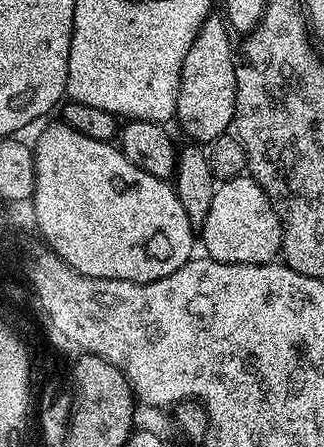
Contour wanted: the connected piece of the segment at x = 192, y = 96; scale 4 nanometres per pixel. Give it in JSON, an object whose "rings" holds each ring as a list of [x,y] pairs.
{"rings":[[[215,16],[205,18],[203,24],[200,25],[200,31],[196,34],[195,40],[189,44],[186,56],[182,60],[180,79],[176,89],[174,122],[180,125],[181,132],[188,137],[188,140],[196,144],[214,140],[214,136],[225,133],[232,124],[234,92],[236,91],[233,74],[234,46],[228,43],[229,27],[219,17],[217,18]]]}

